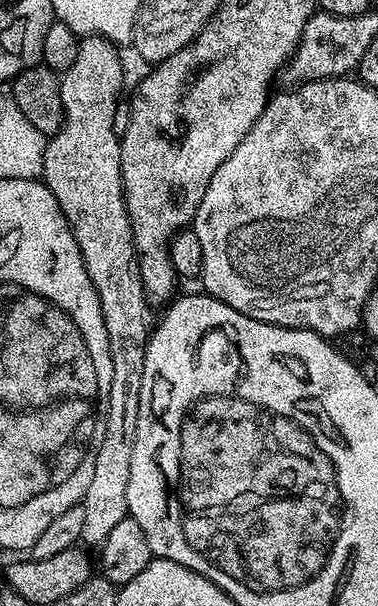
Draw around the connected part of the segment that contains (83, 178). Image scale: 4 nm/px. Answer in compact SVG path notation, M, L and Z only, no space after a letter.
M81 37L80 43L79 55L75 59L75 63L71 63L71 67L67 67L60 74L61 98L63 99L65 121L59 127L59 131L52 134L52 136L46 140L41 177L46 187L51 191L51 195L55 195L55 199L59 203L59 207L63 211L63 215L67 219L71 231L75 235L75 243L79 243L79 251L83 255L83 267L87 267L87 275L91 275L91 283L99 295L99 307L103 311L103 323L107 327L107 343L111 351L111 395L107 399L107 419L105 420L105 430L103 431L103 443L99 443L99 455L95 455L95 472L91 475L91 483L88 485L87 491L83 495L83 499L80 503L83 507L81 541L84 542L86 546L93 545L93 547L99 547L105 542L107 535L111 535L111 530L113 530L122 519L129 516L129 508L127 507L127 479L131 475L131 451L135 451L135 427L139 423L139 391L143 391L143 359L145 358L145 344L149 341L149 334L151 332L151 317L149 321L150 302L147 300L147 294L141 282L141 272L137 266L137 249L133 245L133 225L129 221L127 207L125 206L125 192L123 191L123 179L121 178L121 139L115 131L115 107L123 97L123 95L121 95L121 84L125 81L125 69L121 66L120 55L117 54L120 53L118 46L114 45L113 42L107 38Z

